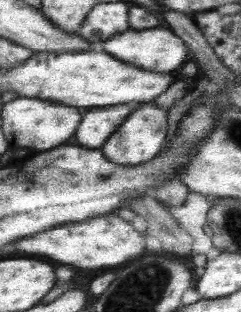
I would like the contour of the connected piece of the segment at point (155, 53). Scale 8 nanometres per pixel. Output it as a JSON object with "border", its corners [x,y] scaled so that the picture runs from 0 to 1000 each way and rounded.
{"border":[[[656,87],[631,96],[539,93],[535,99],[481,112],[481,122],[427,138],[427,160],[456,167],[465,179],[490,179],[490,192],[539,199],[556,212],[639,224],[639,231],[714,231],[772,205],[780,179],[793,176],[784,147],[751,115],[739,115],[714,93]]]}

